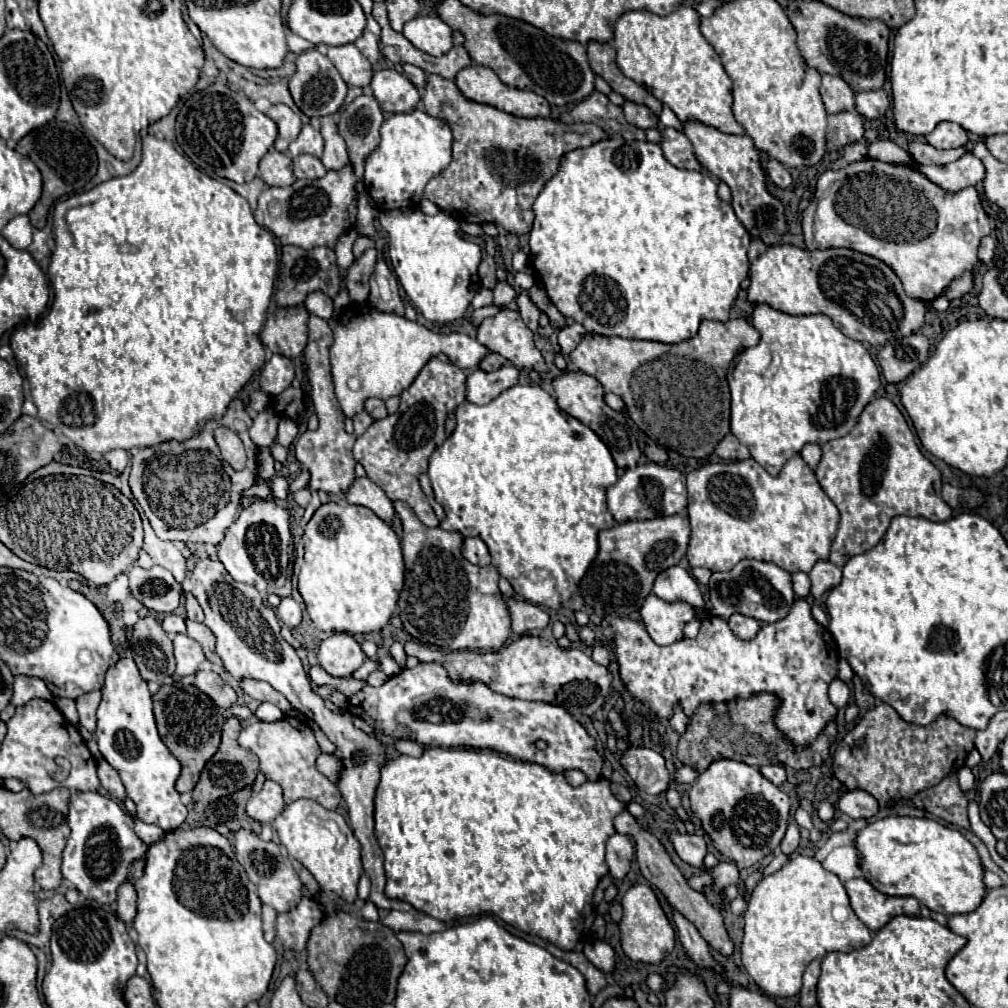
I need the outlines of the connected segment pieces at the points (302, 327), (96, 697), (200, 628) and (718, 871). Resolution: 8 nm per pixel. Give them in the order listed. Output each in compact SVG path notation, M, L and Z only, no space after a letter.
M302 304L290 308L278 308L276 314L272 314L266 320L260 340L274 354L282 354L286 358L302 356L308 340L306 322L308 312Z
M94 690L94 692L88 692L86 696L78 696L76 700L76 710L78 710L78 716L80 716L80 724L84 728L88 728L90 732L96 730L96 710L98 710L98 704L100 704L100 690Z
M186 618L186 626L188 626L188 636L194 638L194 640L202 646L204 656L206 656L212 664L222 666L222 660L220 660L218 654L214 652L214 636L212 636L212 632L210 632L204 624L194 622L194 620L190 620L190 618Z
M720 862L710 874L714 876L716 888L724 888L738 882L738 868L732 862Z

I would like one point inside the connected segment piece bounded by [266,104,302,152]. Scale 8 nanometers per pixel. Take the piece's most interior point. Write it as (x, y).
(289, 124)

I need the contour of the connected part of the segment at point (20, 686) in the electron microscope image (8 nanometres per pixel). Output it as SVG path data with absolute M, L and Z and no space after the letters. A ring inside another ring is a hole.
M16 676L14 686L12 686L12 706L22 706L32 698L42 698L42 700L54 700L46 684L34 676Z

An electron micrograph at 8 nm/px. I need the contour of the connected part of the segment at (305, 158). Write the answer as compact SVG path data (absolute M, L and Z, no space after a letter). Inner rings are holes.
M300 154L294 158L294 176L296 178L322 178L326 174L320 158L310 154Z

